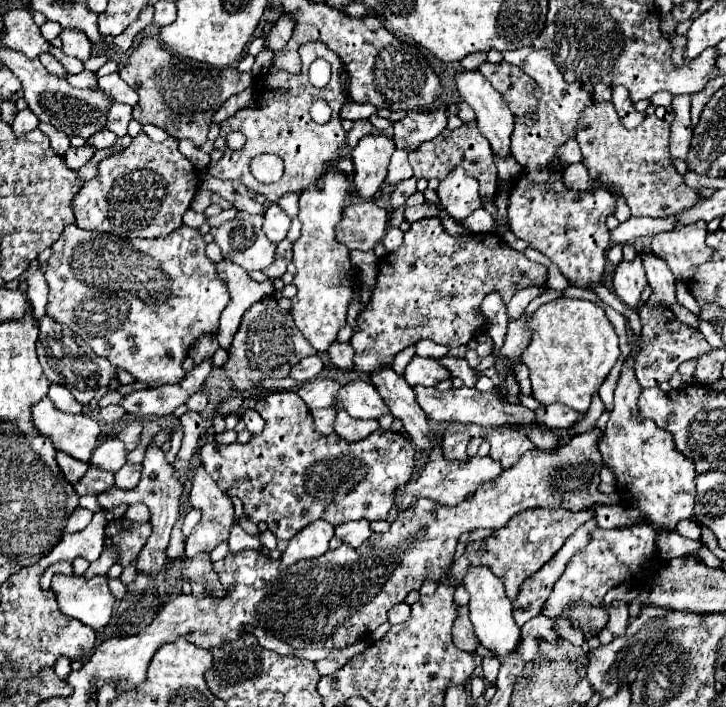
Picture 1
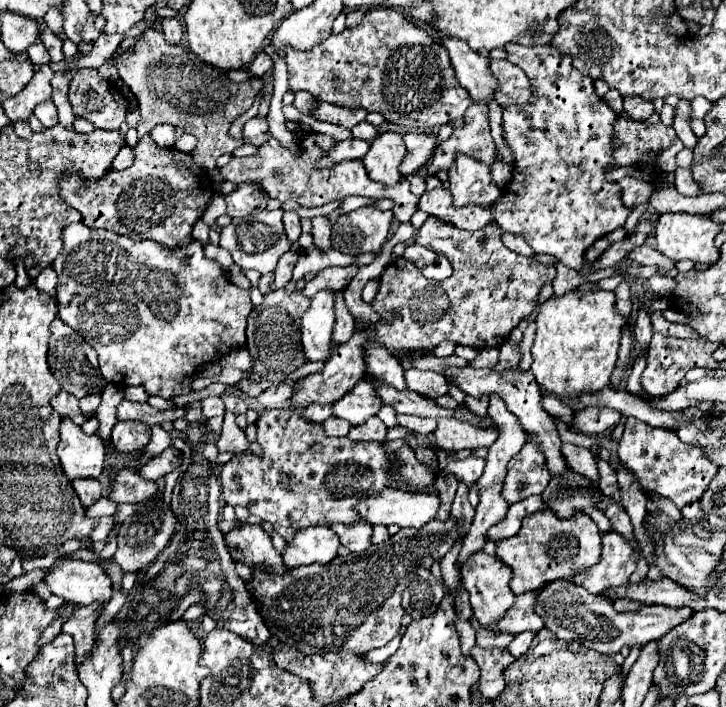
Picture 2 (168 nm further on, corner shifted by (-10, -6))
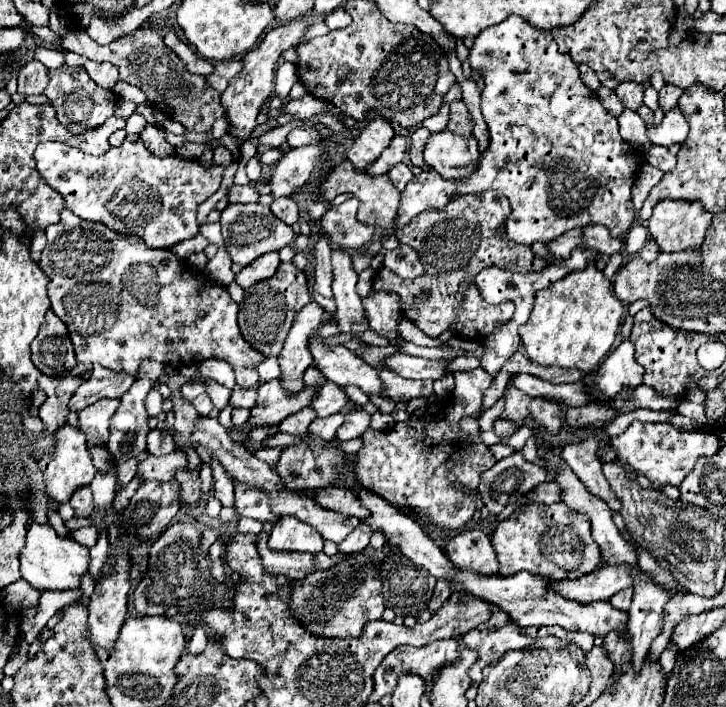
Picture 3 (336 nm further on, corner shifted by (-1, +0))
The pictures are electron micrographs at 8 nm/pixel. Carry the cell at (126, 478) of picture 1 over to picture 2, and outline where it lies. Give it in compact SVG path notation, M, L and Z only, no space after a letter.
M166 448L162 454L150 458L144 466L140 466L138 474L144 480L156 480L156 478L172 472L176 466L180 466L180 462L178 462L178 450L176 448Z

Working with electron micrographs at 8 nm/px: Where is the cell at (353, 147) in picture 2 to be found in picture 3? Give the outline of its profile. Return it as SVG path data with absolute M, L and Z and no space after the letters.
M321 140L315 146L303 146L303 148L283 154L281 160L277 162L273 176L269 178L271 196L273 198L291 196L297 188L301 188L311 178L311 174L317 170L323 150L327 150L325 140Z

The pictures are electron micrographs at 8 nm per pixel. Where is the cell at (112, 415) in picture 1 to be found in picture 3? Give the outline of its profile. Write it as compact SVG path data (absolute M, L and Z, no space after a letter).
M141 362L141 368L135 376L135 384L123 394L121 402L119 402L119 408L117 412L113 414L111 418L111 436L109 436L109 442L107 442L107 448L111 448L111 454L115 456L115 462L117 464L123 464L131 458L135 458L137 454L141 454L145 448L147 448L147 434L149 434L149 416L145 412L145 406L143 406L143 400L147 396L147 392L151 388L155 388L157 384L157 378L165 374L163 366L159 362Z

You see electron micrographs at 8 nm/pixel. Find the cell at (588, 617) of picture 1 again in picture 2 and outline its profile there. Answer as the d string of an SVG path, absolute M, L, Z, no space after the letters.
M556 580L542 588L540 602L536 612L544 618L548 630L552 630L562 640L576 640L586 648L592 648L600 654L614 656L622 646L642 646L650 640L660 640L668 630L686 622L694 612L688 606L642 606L636 612L618 612L610 598L600 598L588 594L582 586L572 584L570 580Z

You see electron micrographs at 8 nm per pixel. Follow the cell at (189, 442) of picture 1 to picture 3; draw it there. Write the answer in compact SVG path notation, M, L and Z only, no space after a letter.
M187 382L187 384L181 386L181 392L183 392L183 394L187 396L187 400L191 402L193 398L197 398L199 394L205 392L205 386L203 386L203 384L197 384L197 382Z

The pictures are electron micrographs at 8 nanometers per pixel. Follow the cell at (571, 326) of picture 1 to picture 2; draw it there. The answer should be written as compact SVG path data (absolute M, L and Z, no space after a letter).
M598 290L598 292L588 292L588 294L578 294L578 292L568 292L564 296L552 296L548 298L544 304L542 304L542 310L536 318L536 336L534 336L534 344L532 344L532 372L536 374L536 382L540 384L540 388L544 388L546 392L552 392L554 396L558 396L562 402L580 402L580 396L582 394L590 394L590 392L600 392L602 388L608 386L610 382L610 374L614 370L614 364L616 364L616 354L618 354L618 346L620 346L620 332L622 332L622 326L624 326L624 316L616 314L614 312L614 292L604 292L604 290Z

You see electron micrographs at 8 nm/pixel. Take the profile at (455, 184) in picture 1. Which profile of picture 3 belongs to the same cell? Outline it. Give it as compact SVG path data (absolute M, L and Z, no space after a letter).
M445 128L429 136L423 158L441 176L449 180L461 178L479 160L477 140L473 136L457 136Z

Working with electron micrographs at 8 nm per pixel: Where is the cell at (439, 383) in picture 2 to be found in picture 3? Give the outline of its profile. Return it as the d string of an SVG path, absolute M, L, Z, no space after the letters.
M379 370L379 378L383 380L383 396L393 402L407 402L413 398L433 398L433 382L431 380L403 380L395 376L395 372Z

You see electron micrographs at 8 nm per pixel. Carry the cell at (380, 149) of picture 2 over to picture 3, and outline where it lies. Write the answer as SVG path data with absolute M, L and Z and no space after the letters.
M385 118L371 120L361 130L361 134L355 138L353 146L349 148L351 164L359 170L365 170L367 164L371 164L371 160L375 160L379 156L379 152L383 152L383 148L387 148L387 144L391 142L393 136L395 136L393 126Z

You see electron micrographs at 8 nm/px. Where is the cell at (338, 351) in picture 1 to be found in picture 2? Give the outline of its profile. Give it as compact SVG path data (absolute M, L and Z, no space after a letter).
M340 298L340 302L336 304L336 326L334 326L334 344L346 344L354 334L354 318L350 316L344 298Z

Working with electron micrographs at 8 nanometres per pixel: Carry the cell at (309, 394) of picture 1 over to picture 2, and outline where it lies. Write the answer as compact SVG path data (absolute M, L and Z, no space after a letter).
M310 404L310 406L302 408L302 414L304 414L304 418L322 424L326 418L332 416L332 404Z

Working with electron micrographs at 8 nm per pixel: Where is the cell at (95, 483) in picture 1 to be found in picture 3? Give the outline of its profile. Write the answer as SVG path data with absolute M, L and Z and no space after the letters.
M175 450L175 452L171 452L171 454L167 454L167 456L161 456L161 458L157 458L157 456L149 456L147 460L143 460L141 464L139 464L139 474L143 476L143 480L147 482L147 480L159 480L159 482L167 482L167 480L171 480L179 470L183 470L183 468L187 468L187 456L183 454L183 452L179 452L179 450Z

